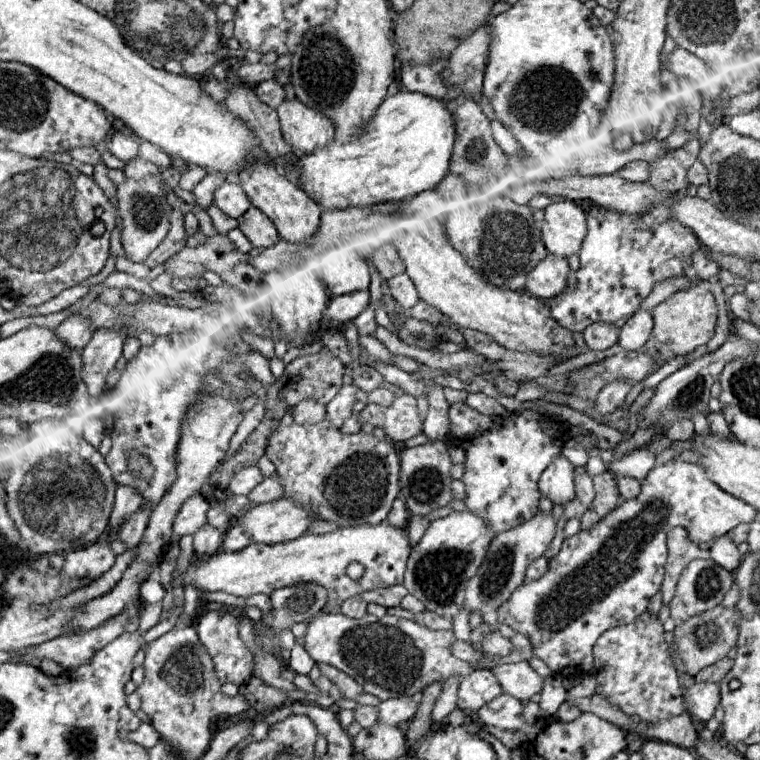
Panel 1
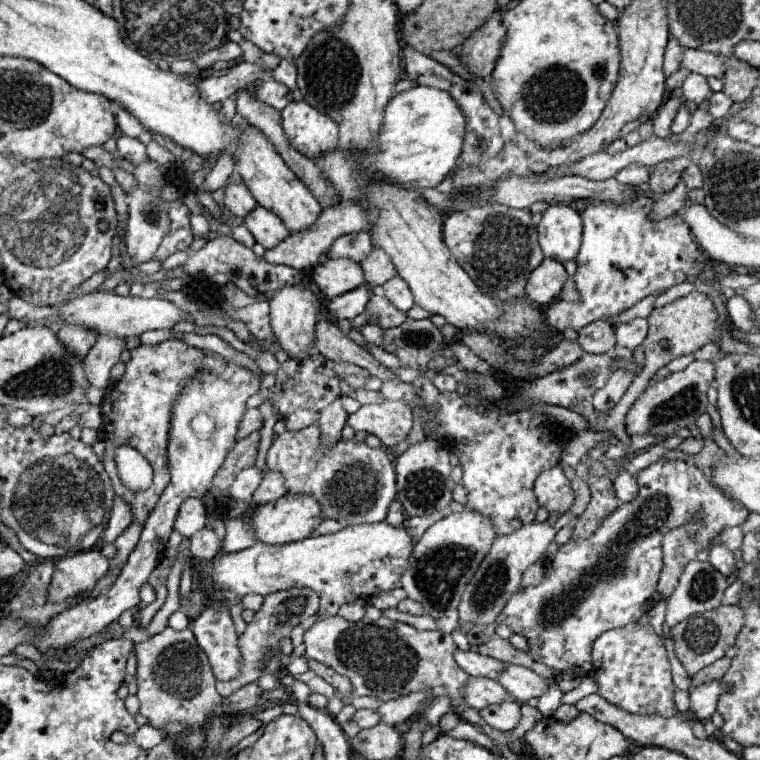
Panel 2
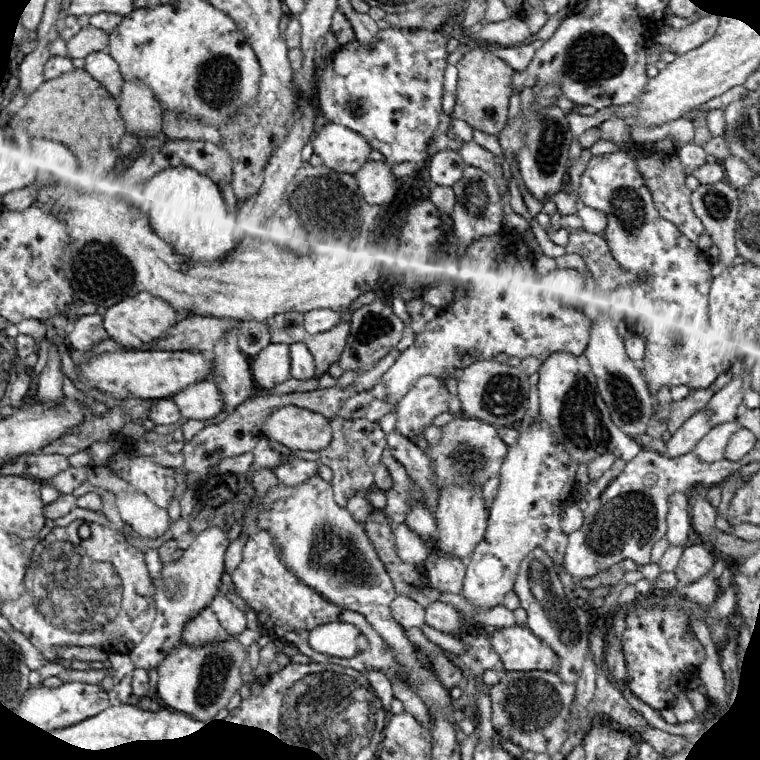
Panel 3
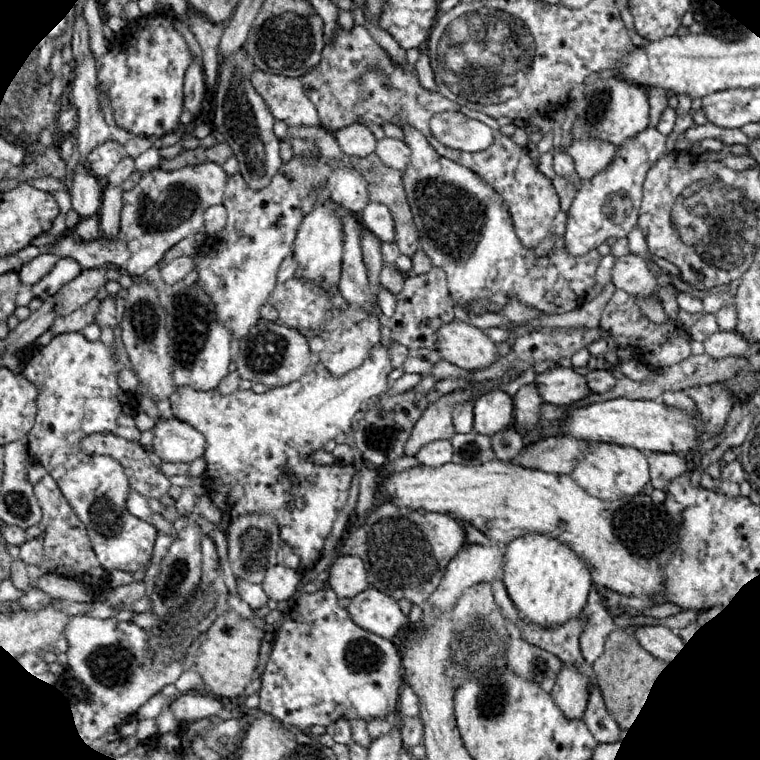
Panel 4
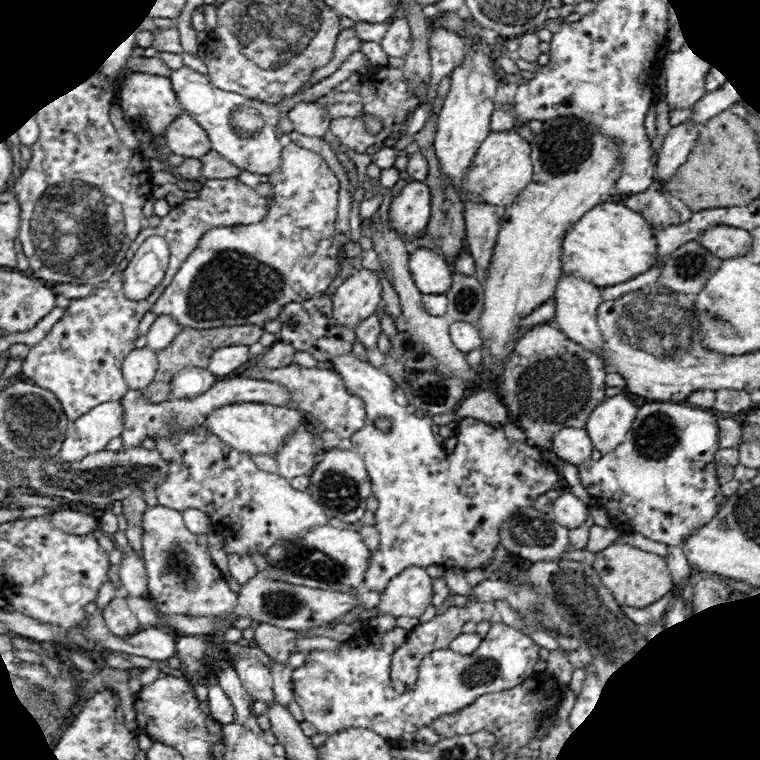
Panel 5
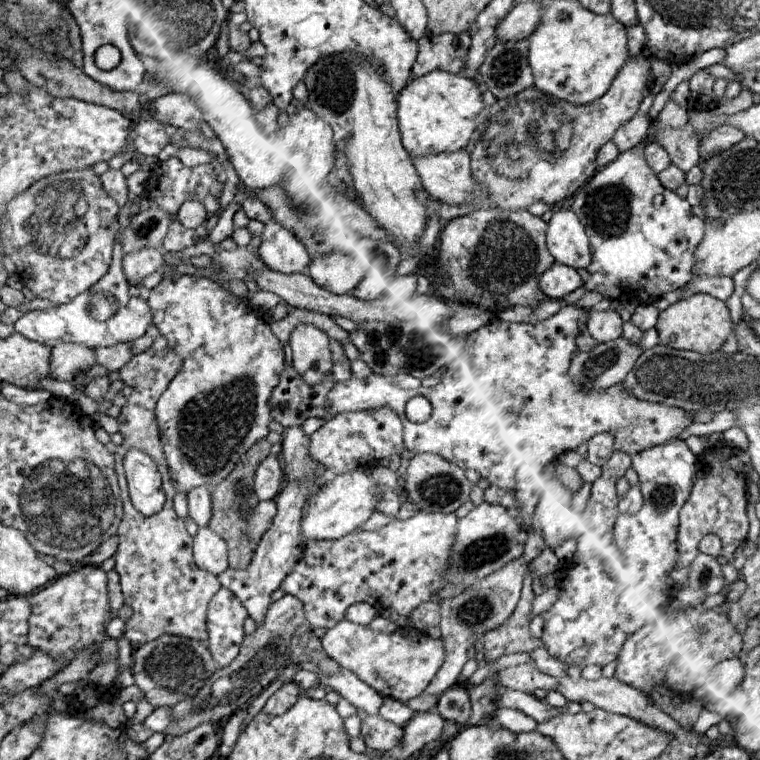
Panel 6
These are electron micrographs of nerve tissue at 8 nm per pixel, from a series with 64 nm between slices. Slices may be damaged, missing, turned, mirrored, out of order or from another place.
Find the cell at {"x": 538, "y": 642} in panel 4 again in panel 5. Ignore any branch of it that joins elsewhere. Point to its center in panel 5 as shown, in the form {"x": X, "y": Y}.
{"x": 672, "y": 237}

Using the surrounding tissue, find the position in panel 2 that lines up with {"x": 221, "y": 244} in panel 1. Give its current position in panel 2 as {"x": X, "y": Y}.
{"x": 226, "y": 241}

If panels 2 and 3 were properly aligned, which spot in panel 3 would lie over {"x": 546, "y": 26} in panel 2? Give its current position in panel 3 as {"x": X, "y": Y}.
{"x": 153, "y": 56}

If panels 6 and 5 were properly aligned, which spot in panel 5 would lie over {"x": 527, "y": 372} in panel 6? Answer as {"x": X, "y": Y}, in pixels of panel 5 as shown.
{"x": 486, "y": 487}

